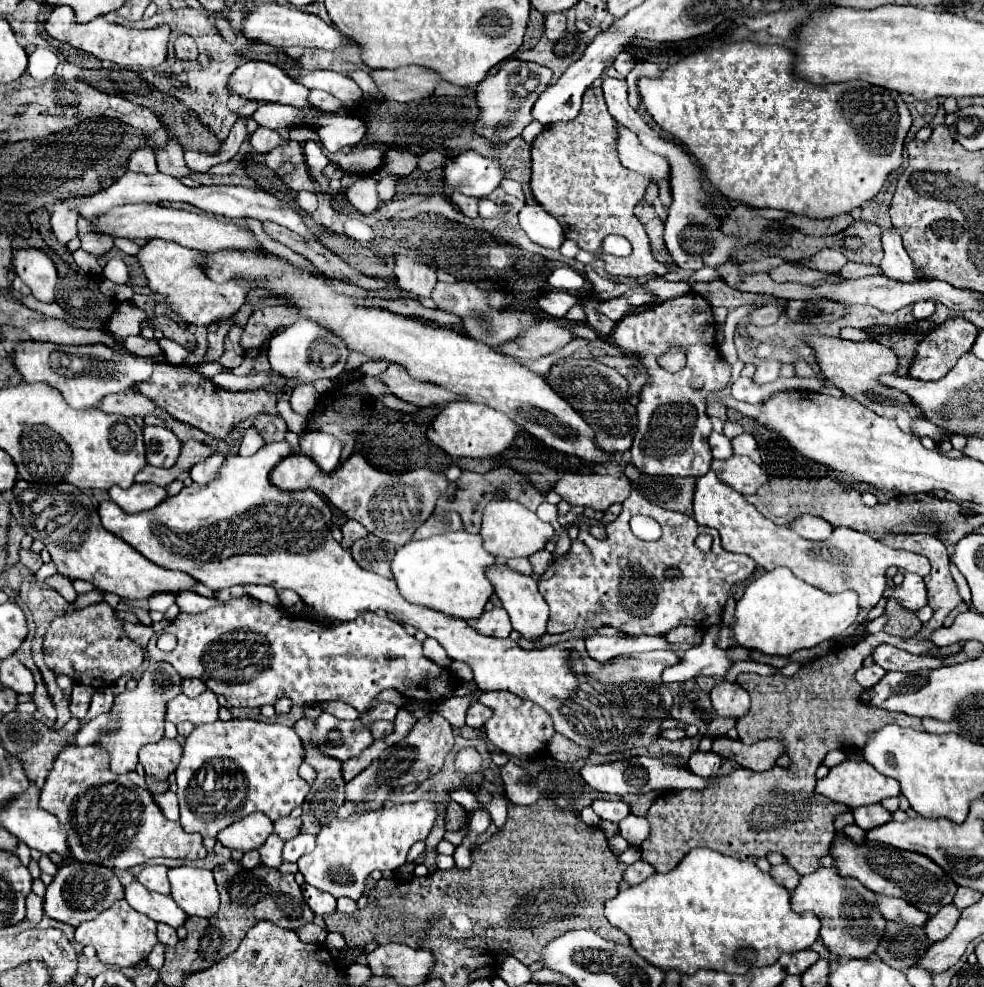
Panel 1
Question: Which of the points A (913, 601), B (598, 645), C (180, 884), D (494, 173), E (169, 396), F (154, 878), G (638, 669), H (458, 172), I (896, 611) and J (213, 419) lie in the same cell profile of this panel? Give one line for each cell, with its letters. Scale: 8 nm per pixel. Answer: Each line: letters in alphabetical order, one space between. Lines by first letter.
A
B
C
D H
E J
F
G
I

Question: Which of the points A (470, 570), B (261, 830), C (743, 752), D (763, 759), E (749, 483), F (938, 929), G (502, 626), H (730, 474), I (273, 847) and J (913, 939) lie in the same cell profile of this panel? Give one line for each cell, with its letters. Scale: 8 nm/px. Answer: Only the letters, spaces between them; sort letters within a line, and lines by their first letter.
A
B
C D
E H
F
G
I
J

